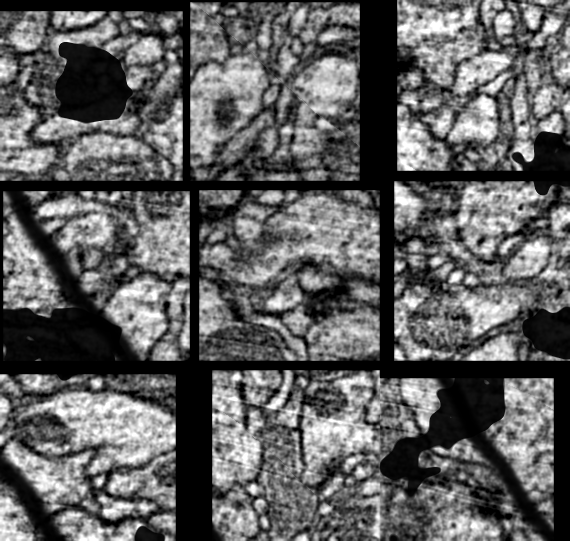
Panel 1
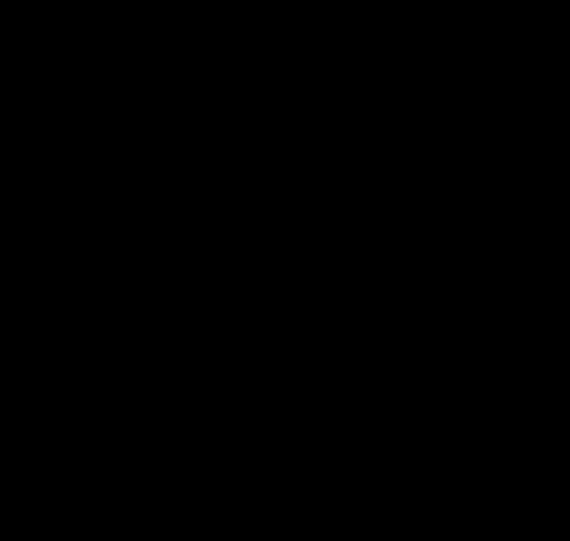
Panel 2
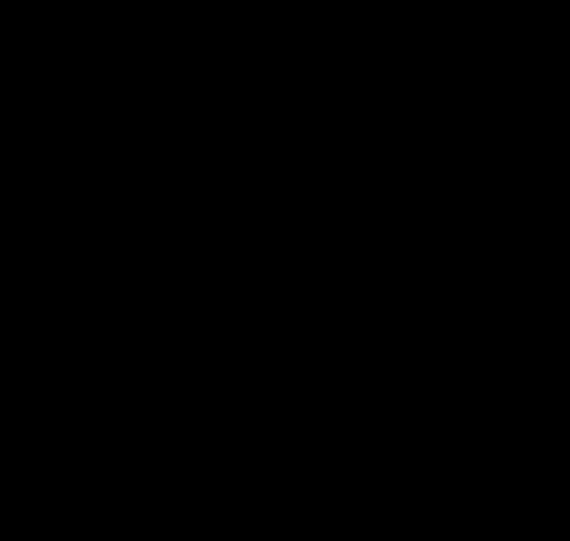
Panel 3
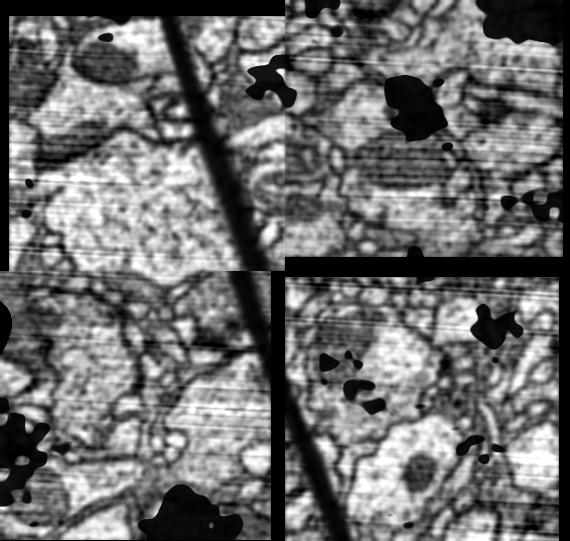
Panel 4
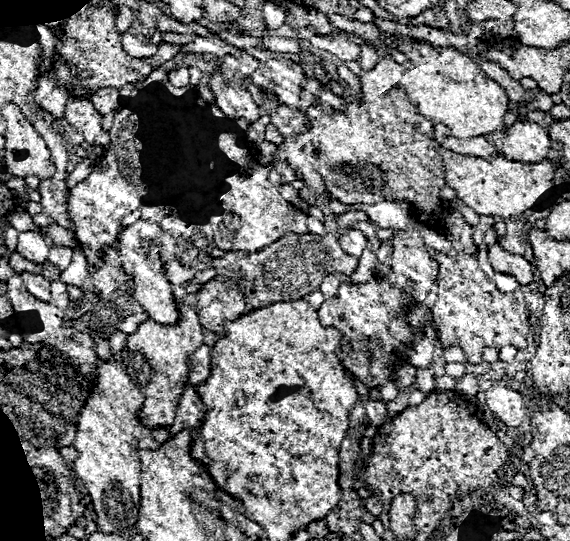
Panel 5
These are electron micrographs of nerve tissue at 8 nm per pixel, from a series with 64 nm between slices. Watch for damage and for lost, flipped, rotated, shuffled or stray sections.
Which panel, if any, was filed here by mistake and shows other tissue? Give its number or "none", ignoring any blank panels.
none

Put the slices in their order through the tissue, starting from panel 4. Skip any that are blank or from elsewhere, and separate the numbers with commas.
4, 1, 5

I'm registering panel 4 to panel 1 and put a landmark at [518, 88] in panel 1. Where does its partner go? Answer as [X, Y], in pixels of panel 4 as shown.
[506, 293]

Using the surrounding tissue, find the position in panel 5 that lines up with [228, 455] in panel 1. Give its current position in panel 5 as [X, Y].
[290, 336]

